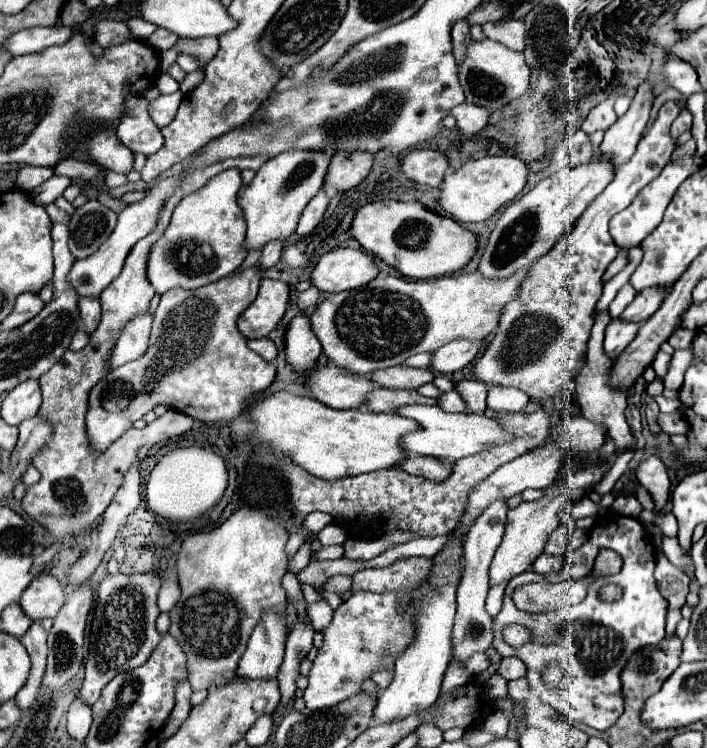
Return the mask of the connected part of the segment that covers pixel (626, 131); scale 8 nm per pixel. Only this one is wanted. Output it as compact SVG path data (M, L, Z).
M639 85L637 95L633 99L633 105L629 107L629 111L625 115L621 115L605 133L605 139L599 145L599 153L603 155L611 155L611 161L615 167L625 165L631 155L635 153L635 147L639 143L641 131L647 125L649 119L649 111L653 105L653 95L651 95L651 87L647 85Z

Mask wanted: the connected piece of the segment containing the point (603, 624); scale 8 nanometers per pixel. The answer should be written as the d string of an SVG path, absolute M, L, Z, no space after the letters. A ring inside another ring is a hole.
M607 511L607 513L599 515L597 521L603 521L603 523L595 523L589 529L589 533L587 533L589 539L579 549L575 549L575 551L571 551L571 553L565 555L565 565L563 565L563 569L559 573L539 575L535 571L525 571L525 573L517 575L517 577L513 577L509 581L509 585L505 589L503 609L493 619L493 633L495 633L493 647L503 657L517 655L527 665L527 681L529 681L531 689L539 695L541 701L549 703L553 709L557 709L559 713L563 713L565 717L569 717L575 723L583 723L583 725L589 725L589 727L593 727L597 731L605 731L623 713L623 695L621 695L619 675L621 675L621 669L623 669L625 661L629 659L629 655L635 649L639 649L643 645L657 645L665 637L667 601L663 599L663 595L657 591L657 585L655 585L655 577L653 577L653 571L655 571L655 543L653 543L653 535L649 533L649 529L645 529L645 525L639 523L639 519L633 519L633 517L627 517L627 515L619 515L619 513L613 513L613 511ZM603 547L605 549L613 549L613 551L617 551L623 557L623 571L619 571L617 575L609 575L609 577L597 577L597 581L589 587L589 595L585 597L585 601L581 601L579 605L561 609L561 611L549 611L549 613L525 613L525 611L519 611L515 607L515 603L511 599L515 587L521 587L525 583L535 583L535 581L553 581L553 583L559 583L559 581L567 581L567 579L575 579L575 581L577 579L583 579L593 569L593 559L597 557L599 549L603 549ZM609 583L619 585L623 589L621 599L617 599L617 601L603 601L603 599L599 599L599 589L603 585L609 585ZM509 623L525 625L527 629L533 631L533 639L527 645L519 647L519 649L507 645L503 641L503 637L501 637L501 629L503 629L503 625L509 625ZM551 661L557 661L563 667L563 681L559 683L557 689L551 689L551 687L547 687L541 681L541 673L543 673L543 669Z

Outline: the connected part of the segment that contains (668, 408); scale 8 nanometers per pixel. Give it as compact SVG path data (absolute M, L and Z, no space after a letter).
M659 395L655 401L657 401L657 405L659 405L659 409L663 413L673 413L673 411L679 411L681 409L681 401L679 399L667 399L667 397Z

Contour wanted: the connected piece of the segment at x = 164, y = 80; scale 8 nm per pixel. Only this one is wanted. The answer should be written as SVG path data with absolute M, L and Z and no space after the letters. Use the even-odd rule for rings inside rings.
M166 73L159 77L156 86L161 94L171 94L179 90L179 83Z

